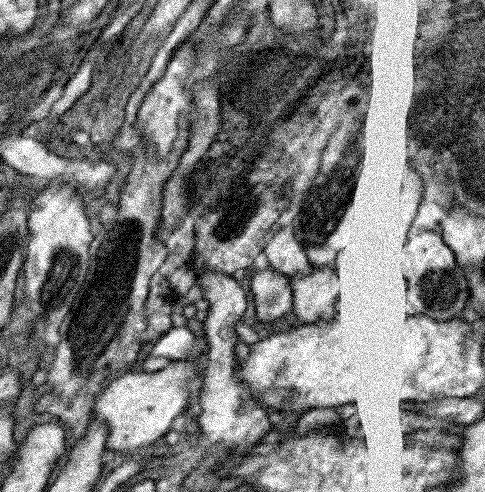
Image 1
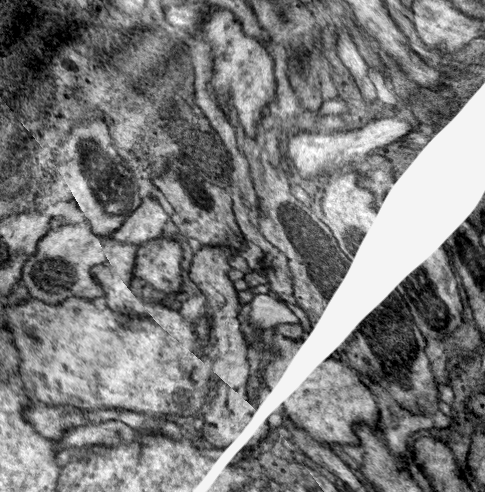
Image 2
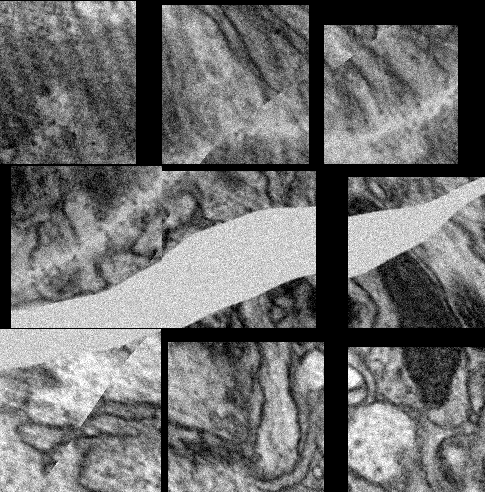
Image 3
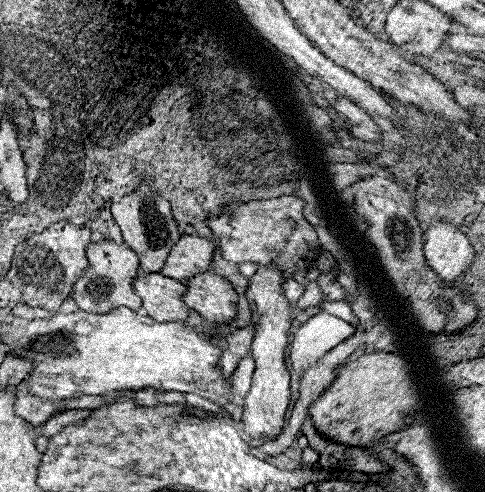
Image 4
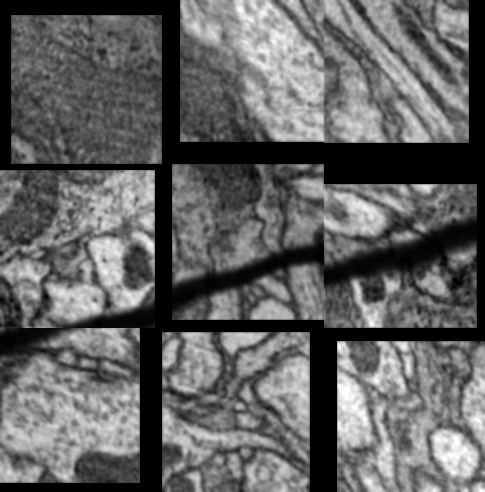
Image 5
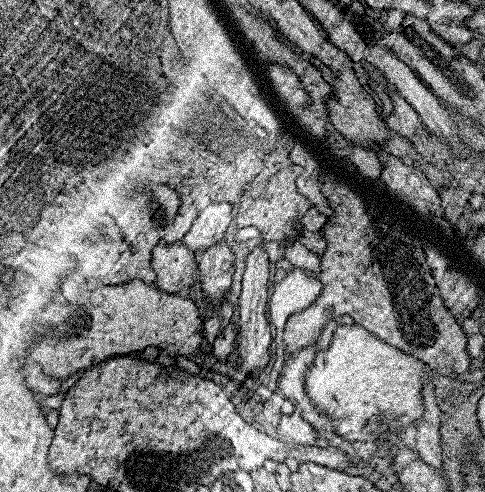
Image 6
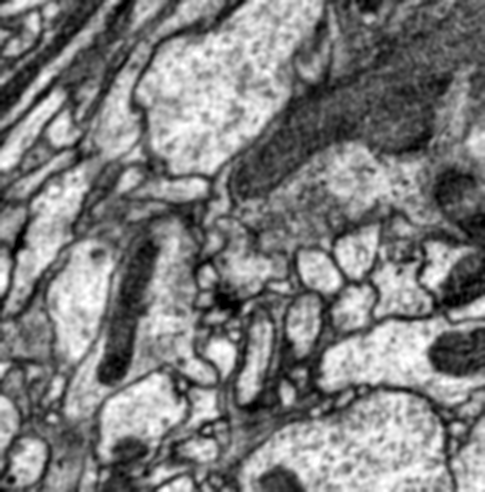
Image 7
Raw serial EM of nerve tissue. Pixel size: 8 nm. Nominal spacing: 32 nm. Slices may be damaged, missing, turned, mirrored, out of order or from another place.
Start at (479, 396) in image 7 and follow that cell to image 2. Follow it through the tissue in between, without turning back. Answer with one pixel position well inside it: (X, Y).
(51, 424)

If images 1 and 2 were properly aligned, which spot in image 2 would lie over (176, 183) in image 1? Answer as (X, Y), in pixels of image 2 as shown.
(239, 158)

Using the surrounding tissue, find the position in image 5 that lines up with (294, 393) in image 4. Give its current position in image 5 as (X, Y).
(229, 367)

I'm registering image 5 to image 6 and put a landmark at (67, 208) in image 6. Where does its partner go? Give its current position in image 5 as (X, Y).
(67, 227)

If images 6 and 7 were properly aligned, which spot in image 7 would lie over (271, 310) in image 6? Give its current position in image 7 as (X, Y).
(236, 362)

